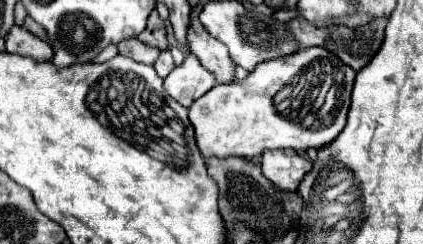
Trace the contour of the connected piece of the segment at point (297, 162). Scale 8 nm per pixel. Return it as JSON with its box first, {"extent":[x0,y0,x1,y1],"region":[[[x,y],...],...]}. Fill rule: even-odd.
{"extent":[262,150,312,190],"region":[[[268,150],[262,154],[264,176],[280,190],[298,190],[304,176],[312,170],[312,160],[302,158],[294,150]]]}

